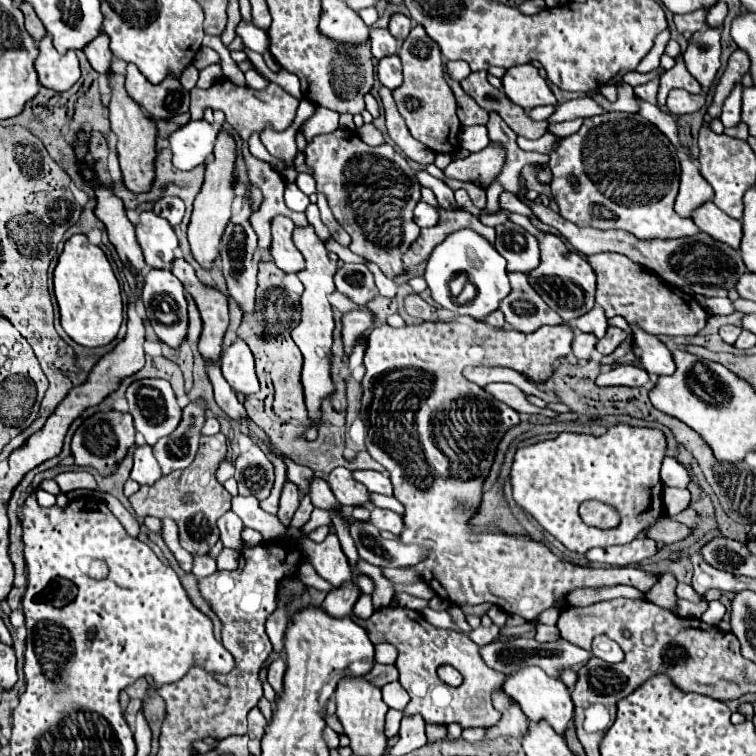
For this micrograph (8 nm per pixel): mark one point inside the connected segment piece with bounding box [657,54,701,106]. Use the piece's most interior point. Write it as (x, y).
(678, 77)

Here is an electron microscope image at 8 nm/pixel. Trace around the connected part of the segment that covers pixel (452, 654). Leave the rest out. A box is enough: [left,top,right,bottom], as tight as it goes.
[351,608,505,728]

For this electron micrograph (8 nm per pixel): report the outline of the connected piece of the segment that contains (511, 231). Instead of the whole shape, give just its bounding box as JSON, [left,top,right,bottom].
[495,222,541,272]

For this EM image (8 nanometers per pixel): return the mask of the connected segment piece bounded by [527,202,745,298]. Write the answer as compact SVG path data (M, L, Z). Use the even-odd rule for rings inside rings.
M527 202L533 208L533 214L549 224L555 226L577 252L583 254L597 254L597 252L617 252L629 256L633 262L639 262L651 270L655 270L667 284L677 288L689 288L697 294L705 296L721 296L727 298L727 292L737 284L741 274L745 272L745 262L737 250L731 246L711 238L709 234L695 234L675 240L639 240L629 232L623 230L595 230L595 228L579 228L567 220L563 220L557 212L549 210L547 206L537 206L535 202Z

